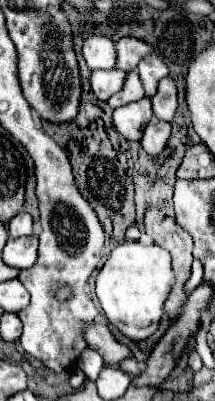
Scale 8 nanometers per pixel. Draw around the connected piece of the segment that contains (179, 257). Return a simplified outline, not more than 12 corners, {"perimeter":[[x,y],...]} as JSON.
{"perimeter":[[157,207],[145,209],[147,235],[173,257],[165,311],[175,319],[191,275],[191,235]]}

